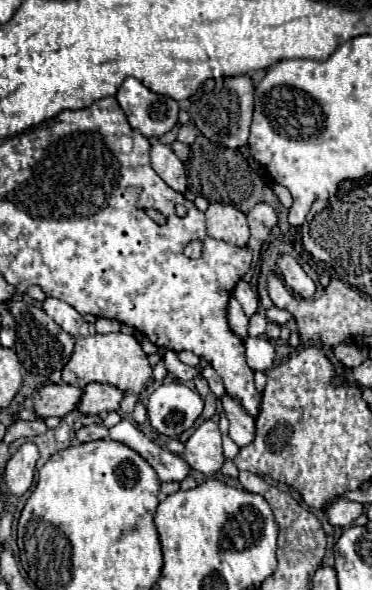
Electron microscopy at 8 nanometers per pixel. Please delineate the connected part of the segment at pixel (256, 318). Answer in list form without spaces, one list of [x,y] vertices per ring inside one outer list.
[[[255,313],[255,315],[251,317],[251,323],[249,323],[249,335],[251,335],[251,337],[261,337],[261,335],[265,335],[265,325],[267,325],[267,319],[265,319],[263,315]]]

